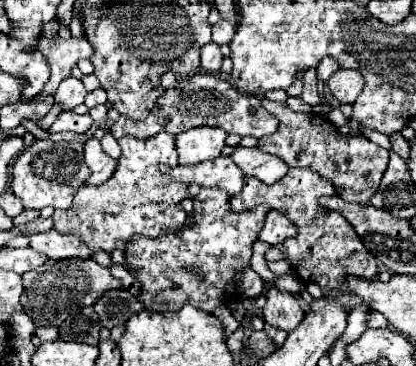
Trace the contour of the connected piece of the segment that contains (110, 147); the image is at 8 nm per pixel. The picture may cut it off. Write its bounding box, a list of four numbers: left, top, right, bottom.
[101,133,121,159]

